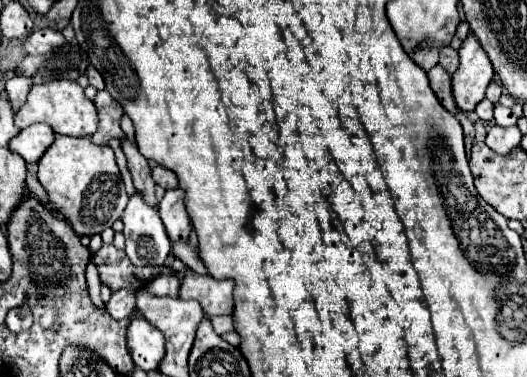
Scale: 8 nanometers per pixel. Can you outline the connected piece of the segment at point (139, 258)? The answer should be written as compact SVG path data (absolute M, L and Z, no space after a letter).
M135 193L127 207L125 207L125 213L123 213L123 235L127 239L127 257L133 265L149 265L149 267L155 267L155 265L163 265L167 255L171 253L171 243L169 243L169 237L165 233L165 227L161 223L161 217L159 213L149 207L143 199L141 199L141 193Z

